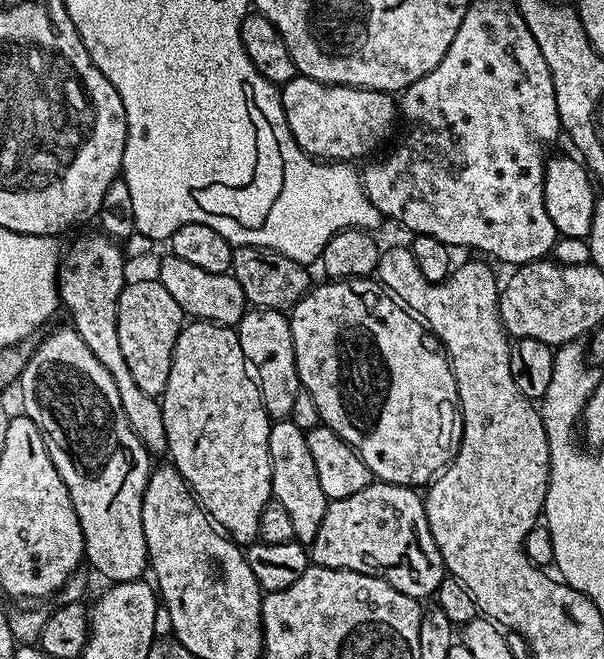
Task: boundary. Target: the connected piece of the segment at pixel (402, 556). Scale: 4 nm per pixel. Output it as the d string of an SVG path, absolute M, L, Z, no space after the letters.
M373 482L366 486L366 490L350 494L350 498L331 501L310 546L310 560L317 568L341 568L376 576L394 586L394 590L418 601L423 601L424 596L435 597L446 575L444 559L434 542L434 534L430 534L430 522L426 518L421 493L415 487L403 484Z

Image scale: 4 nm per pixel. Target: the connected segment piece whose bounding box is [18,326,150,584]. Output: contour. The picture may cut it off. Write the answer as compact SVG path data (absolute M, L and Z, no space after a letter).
M65 326L65 328L58 329L57 332L50 333L45 340L41 339L39 341L36 353L28 359L22 370L18 381L19 388L20 400L24 403L23 415L30 417L38 426L38 430L46 442L46 450L50 454L50 462L54 462L54 470L58 470L62 482L66 482L70 502L74 502L74 511L78 514L78 521L82 528L82 538L85 540L84 555L87 563L92 563L93 570L101 572L107 579L106 581L113 584L141 579L150 568L148 551L146 550L146 534L142 530L142 498L150 488L148 486L150 453L144 449L142 442L134 434L134 430L130 430L130 426L126 422L126 414L122 414L122 402L118 399L118 386L114 386L114 378L110 374L106 374L106 366L102 366L102 362L98 362L98 358L94 358L94 354L90 354L90 346L86 346L86 342L82 342L82 338L77 334L75 328Z

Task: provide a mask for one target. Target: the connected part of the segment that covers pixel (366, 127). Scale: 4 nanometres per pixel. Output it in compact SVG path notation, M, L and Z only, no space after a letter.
M299 74L280 88L280 101L286 122L290 126L290 134L294 134L300 149L325 162L356 162L359 156L370 155L391 134L392 123L398 119L397 101L387 92L351 88L341 84L323 84Z

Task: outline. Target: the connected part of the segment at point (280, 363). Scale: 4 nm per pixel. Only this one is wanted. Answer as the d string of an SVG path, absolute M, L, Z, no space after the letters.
M249 307L235 325L238 342L244 351L249 369L256 381L262 406L273 421L289 419L294 402L302 390L298 362L294 358L294 338L290 330L290 319L276 309Z

